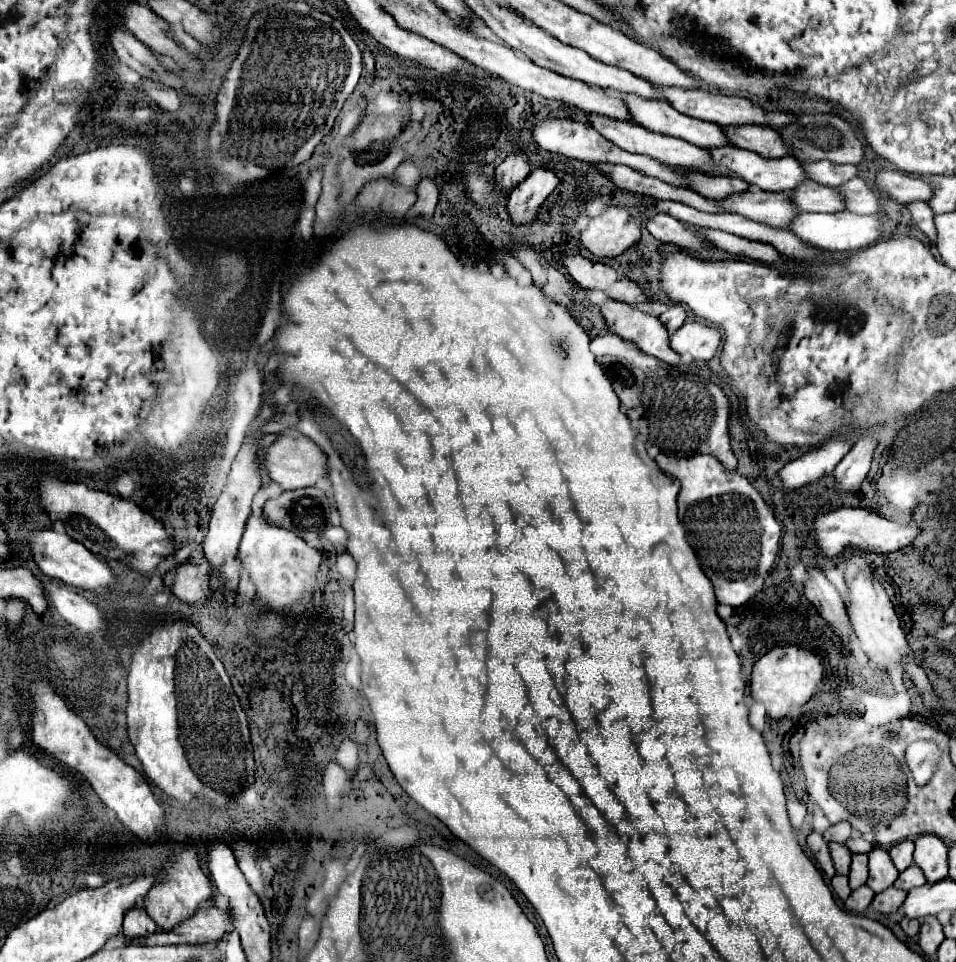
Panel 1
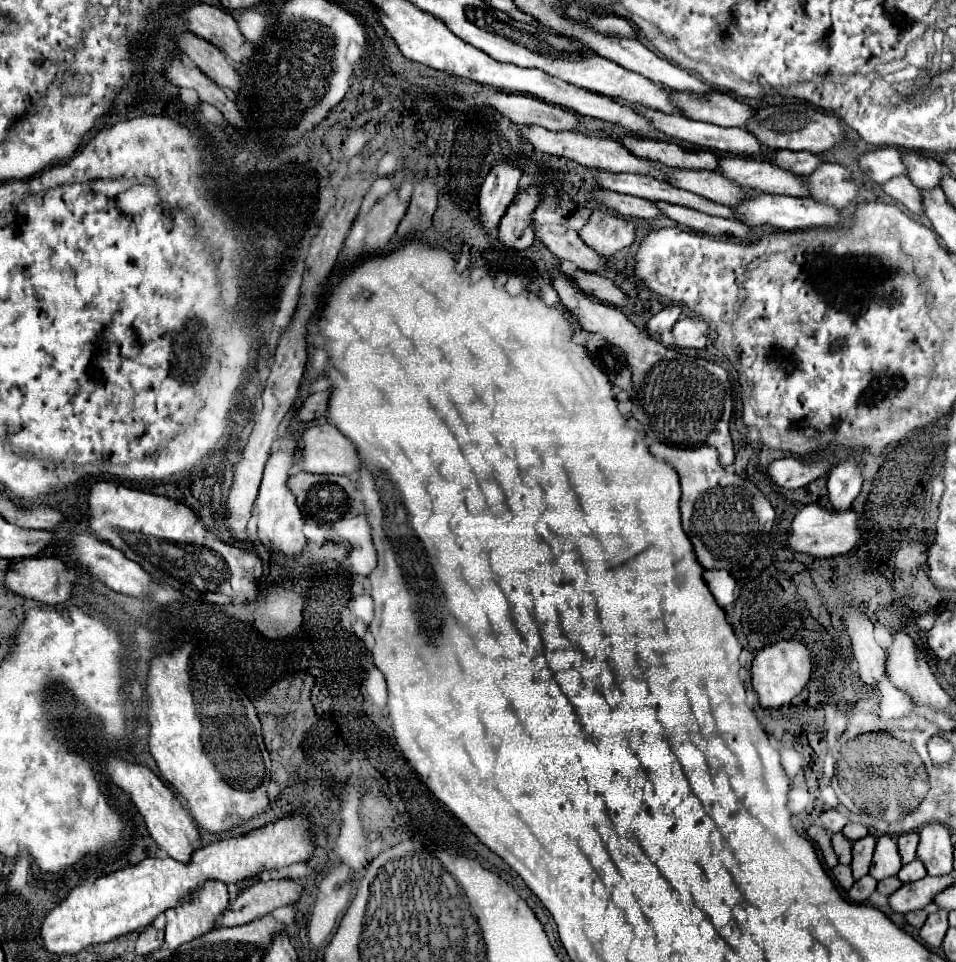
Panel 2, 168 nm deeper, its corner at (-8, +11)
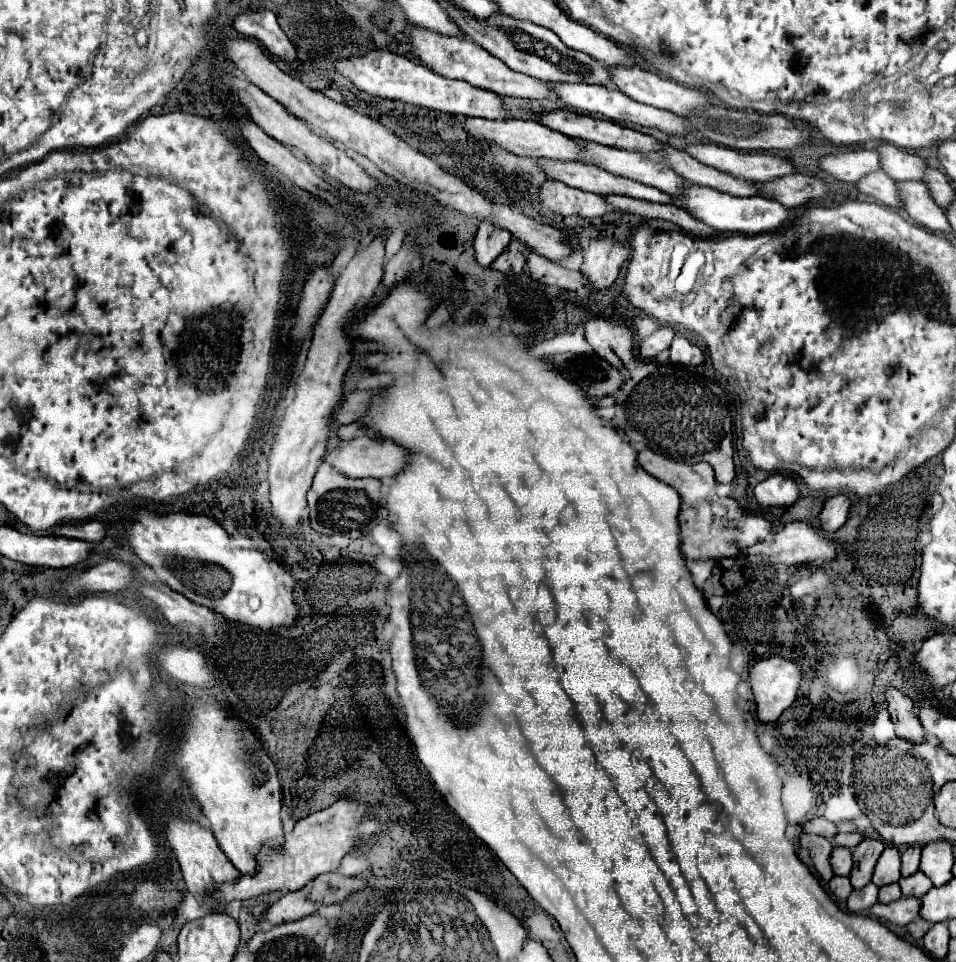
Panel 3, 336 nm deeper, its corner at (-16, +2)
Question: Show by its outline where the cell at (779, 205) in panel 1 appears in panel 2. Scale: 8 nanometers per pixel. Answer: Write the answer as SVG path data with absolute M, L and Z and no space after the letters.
M666 168L666 180L682 190L690 190L694 194L700 194L704 198L710 198L718 204L728 204L730 208L740 202L740 194L746 194L746 190L740 190L736 182L728 182L720 172L708 172L708 170L676 170Z

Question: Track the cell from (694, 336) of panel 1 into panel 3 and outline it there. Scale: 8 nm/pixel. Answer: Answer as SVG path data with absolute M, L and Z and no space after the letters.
M674 337L672 345L670 345L670 357L672 363L678 365L700 365L704 361L704 353L698 345L690 343L684 337Z

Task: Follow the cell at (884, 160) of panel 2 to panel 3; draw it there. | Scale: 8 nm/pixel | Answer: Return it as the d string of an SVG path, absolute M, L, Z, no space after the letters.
M860 149L860 151L824 155L818 159L818 167L838 181L856 183L860 177L868 175L870 171L880 169L880 159L874 151Z

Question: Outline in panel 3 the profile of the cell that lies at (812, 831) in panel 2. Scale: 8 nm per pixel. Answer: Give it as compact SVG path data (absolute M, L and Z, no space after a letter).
M802 835L800 837L800 847L808 849L810 859L812 859L814 869L820 875L820 879L830 881L834 877L832 867L830 867L832 843L828 839L824 839L824 837L818 837L818 835Z

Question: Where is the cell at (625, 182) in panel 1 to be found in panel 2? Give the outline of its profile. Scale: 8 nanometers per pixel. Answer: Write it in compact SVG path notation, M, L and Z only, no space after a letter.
M518 126L518 130L540 152L566 156L570 160L576 160L582 166L588 166L588 168L600 168L600 170L608 170L608 172L614 172L614 174L634 172L634 174L646 174L646 176L654 176L654 178L664 178L664 174L666 174L664 166L660 166L652 160L644 160L640 156L630 154L628 148L624 148L620 142L616 142L612 138L580 134L580 132L550 132L550 130L544 130L540 126Z

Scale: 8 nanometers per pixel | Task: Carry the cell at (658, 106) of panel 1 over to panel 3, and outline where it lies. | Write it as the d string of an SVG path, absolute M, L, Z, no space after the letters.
M446 7L448 15L458 23L458 27L466 33L472 35L472 39L484 47L490 55L498 57L500 61L504 61L512 71L518 73L526 73L530 77L536 79L544 79L544 81L566 81L566 83L598 83L598 85L608 85L610 81L610 73L608 67L602 65L600 61L592 59L586 53L574 51L570 47L566 47L556 33L552 33L550 29L538 27L534 23L528 21L518 21L512 19L508 15L494 15L490 19L478 21L472 15L468 15L466 11L454 9L454 7Z

